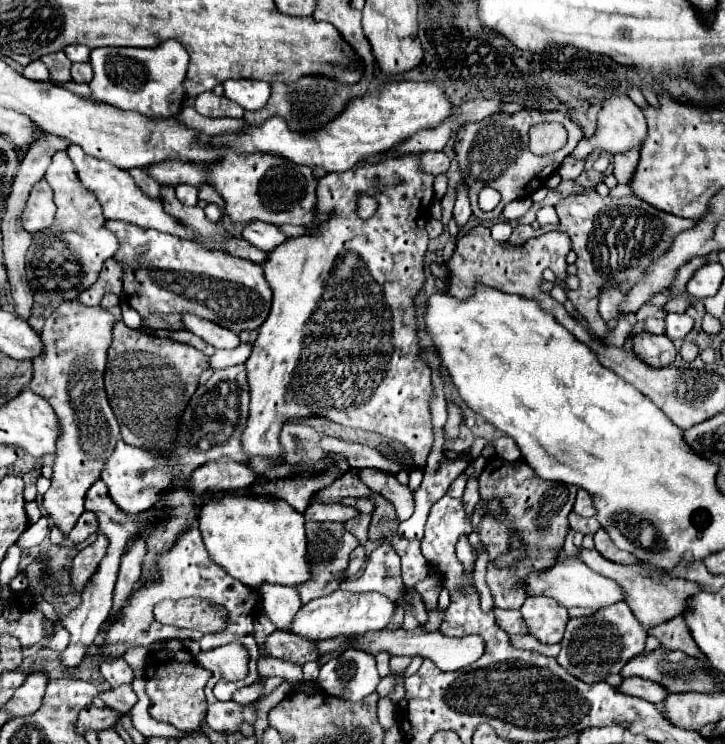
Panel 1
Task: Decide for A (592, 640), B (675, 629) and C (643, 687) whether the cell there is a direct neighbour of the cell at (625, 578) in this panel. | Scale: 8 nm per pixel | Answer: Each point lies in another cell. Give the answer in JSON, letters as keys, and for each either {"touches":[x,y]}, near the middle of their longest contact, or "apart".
{"A":{"touches":[635,615]},"B":{"touches":[665,620]},"C":"apart"}

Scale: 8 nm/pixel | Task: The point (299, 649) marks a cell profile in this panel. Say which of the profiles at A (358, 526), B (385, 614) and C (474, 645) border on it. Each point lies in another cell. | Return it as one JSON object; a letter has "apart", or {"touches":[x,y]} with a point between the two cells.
{"A":"apart","B":{"touches":[300,635]},"C":{"touches":[317,649]}}

